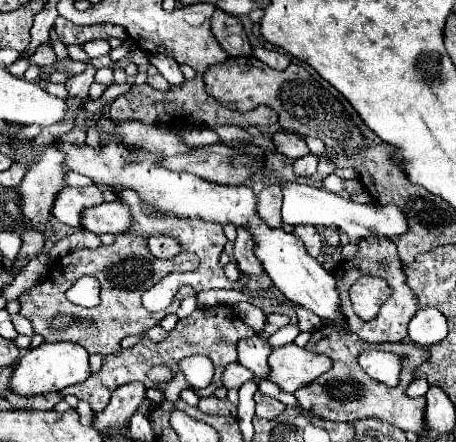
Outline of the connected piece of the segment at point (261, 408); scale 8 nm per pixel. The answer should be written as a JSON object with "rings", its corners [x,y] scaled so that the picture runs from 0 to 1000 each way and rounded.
{"rings":[[[570,885],[557,889],[557,907],[561,907],[561,943],[570,948],[605,948],[627,925],[627,916],[588,894],[575,894]]]}

